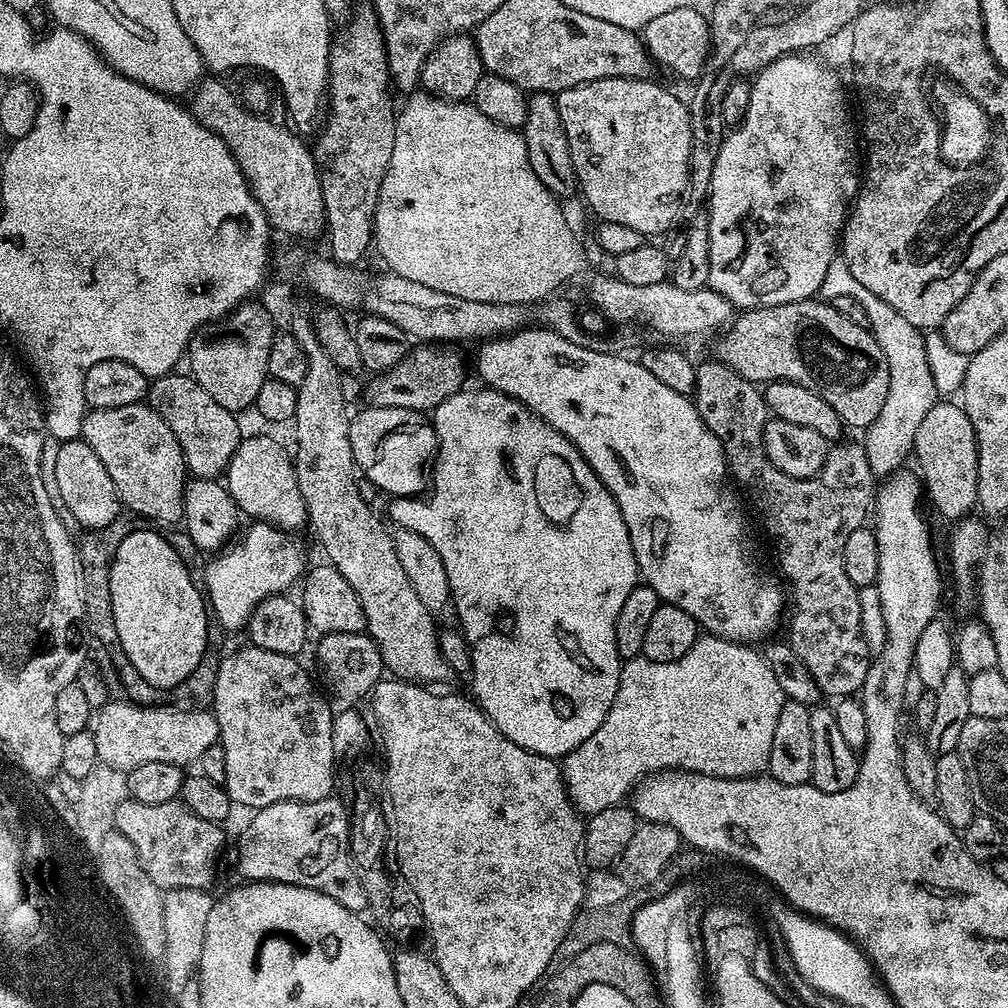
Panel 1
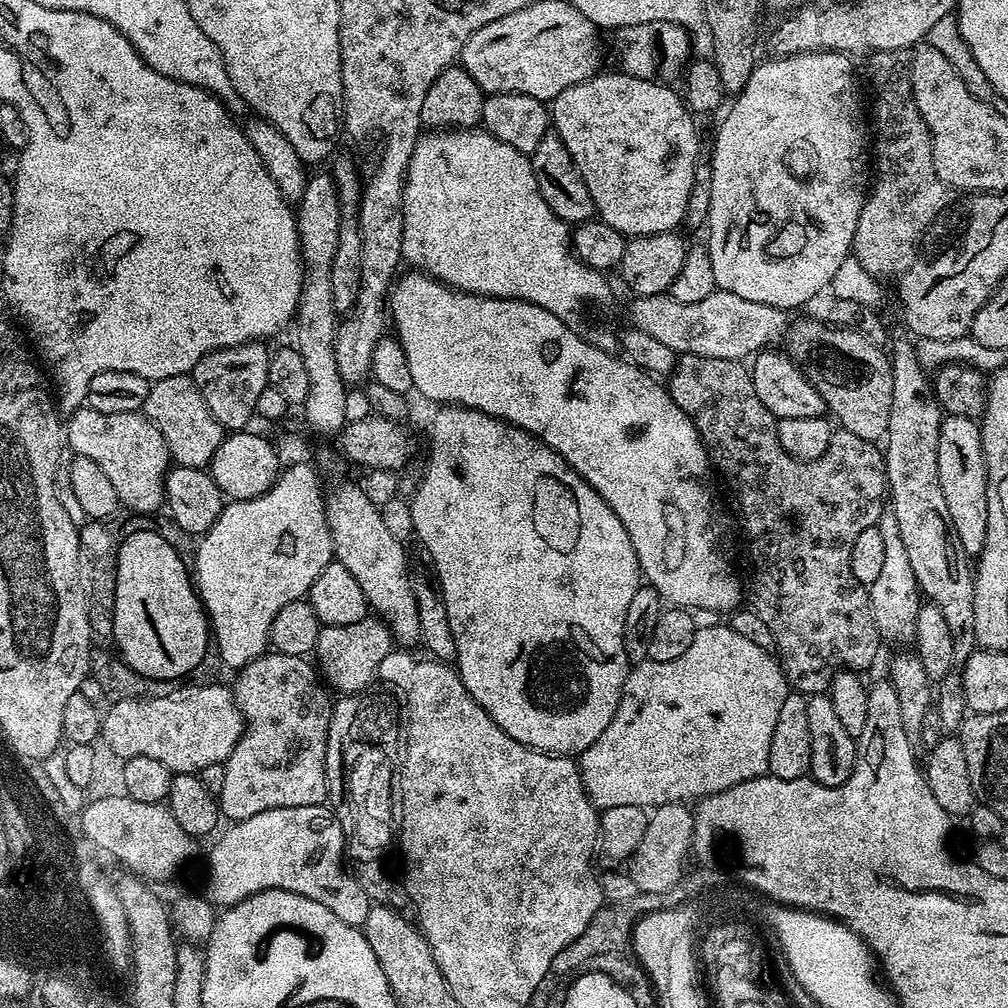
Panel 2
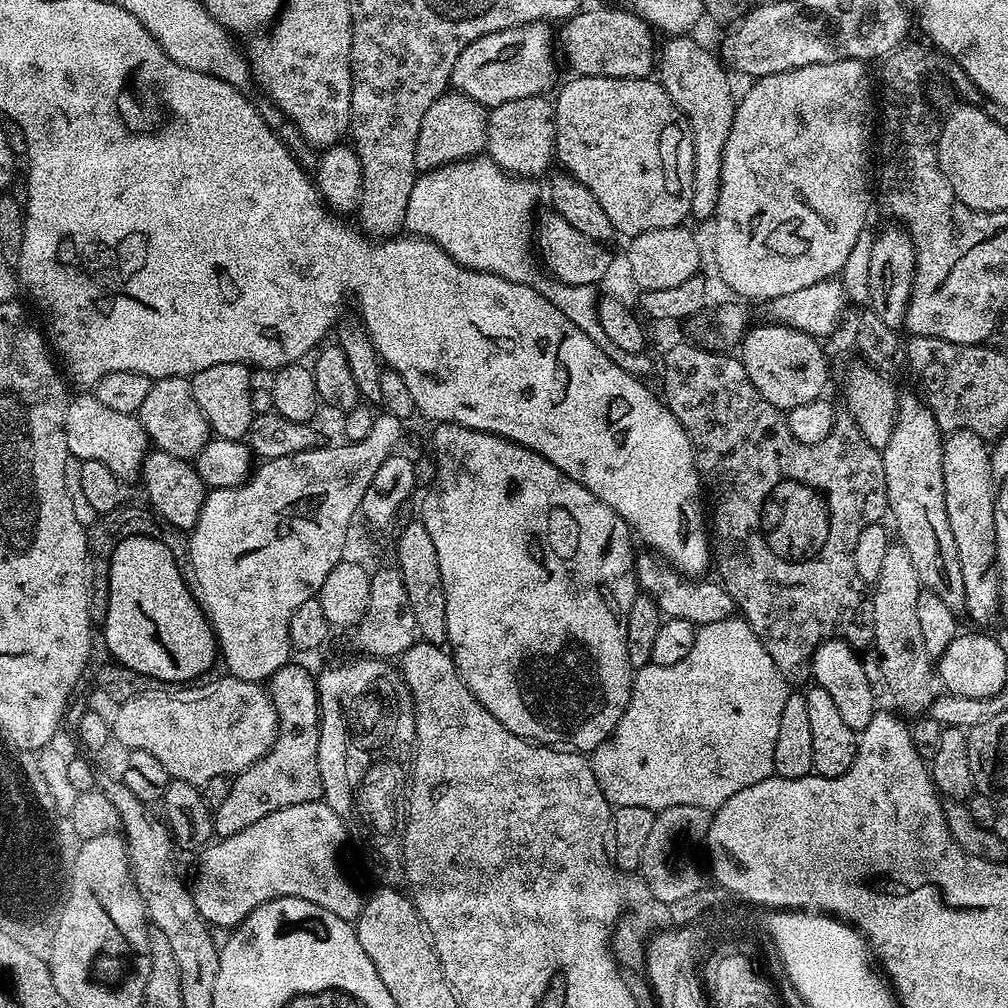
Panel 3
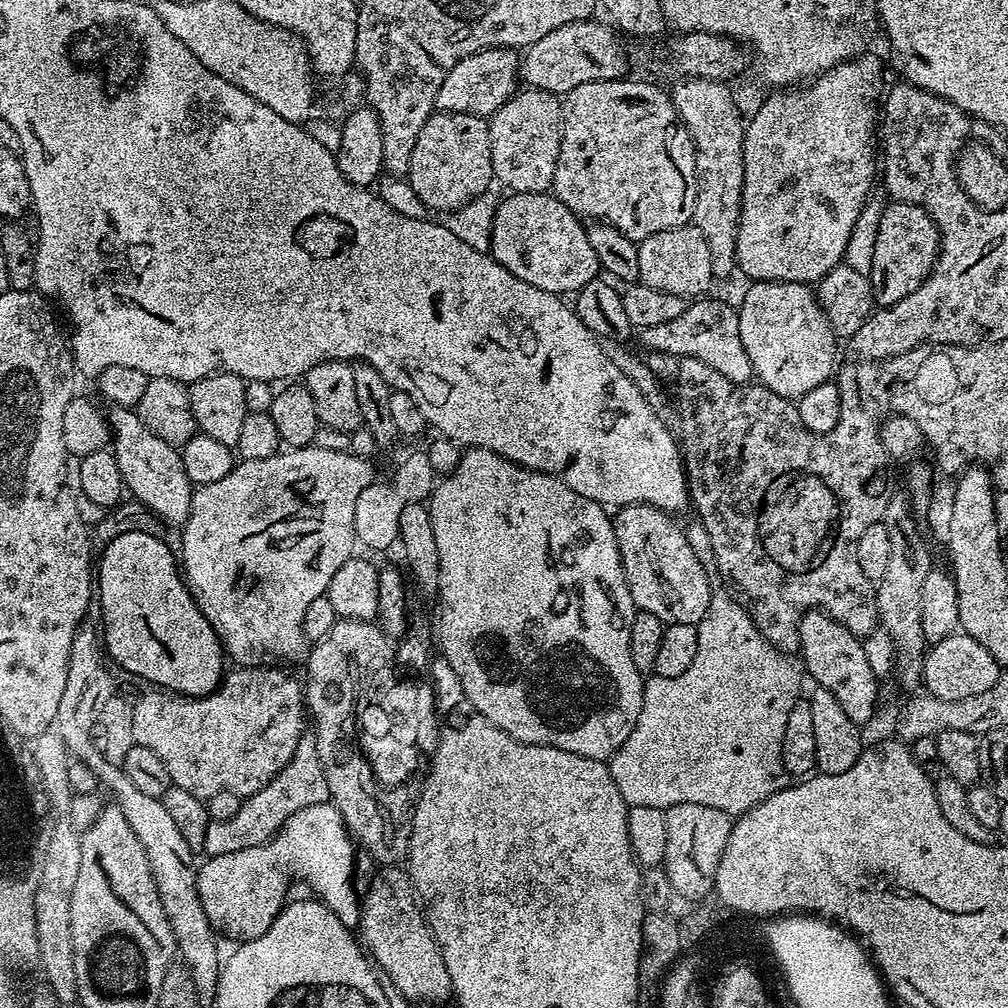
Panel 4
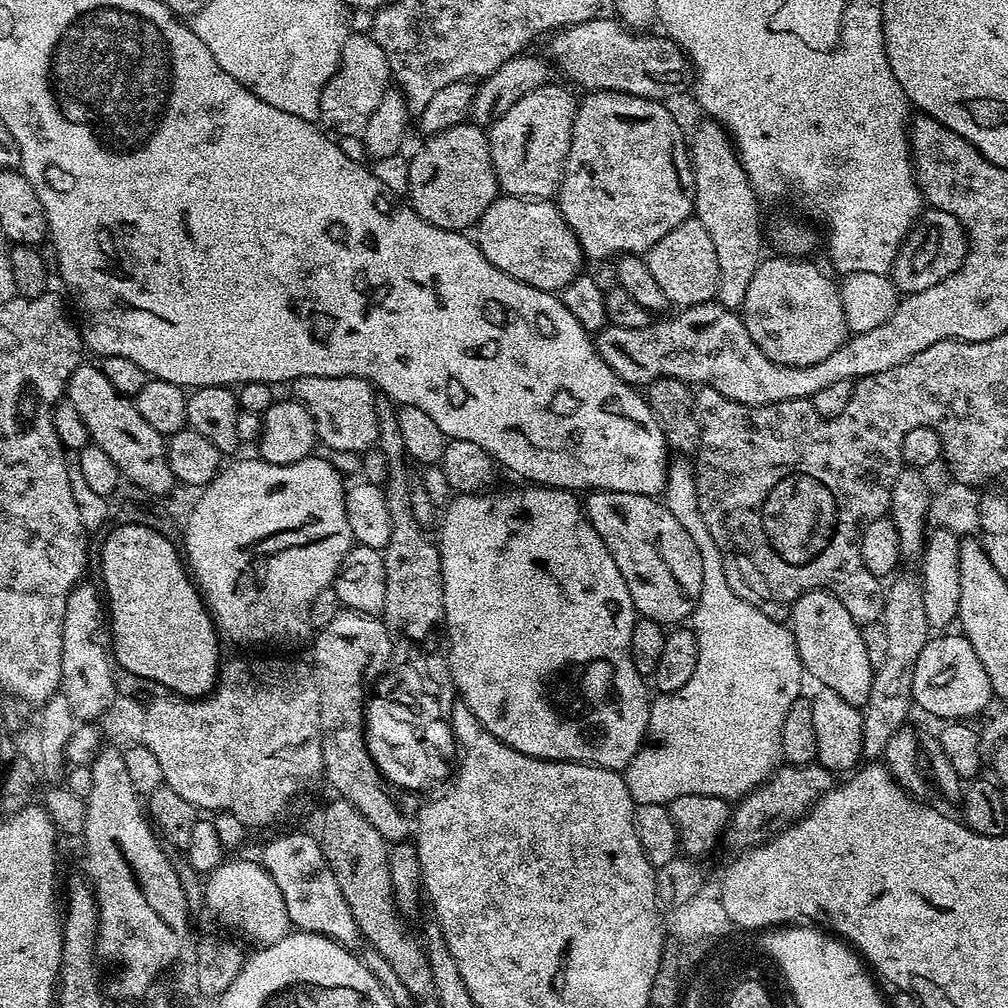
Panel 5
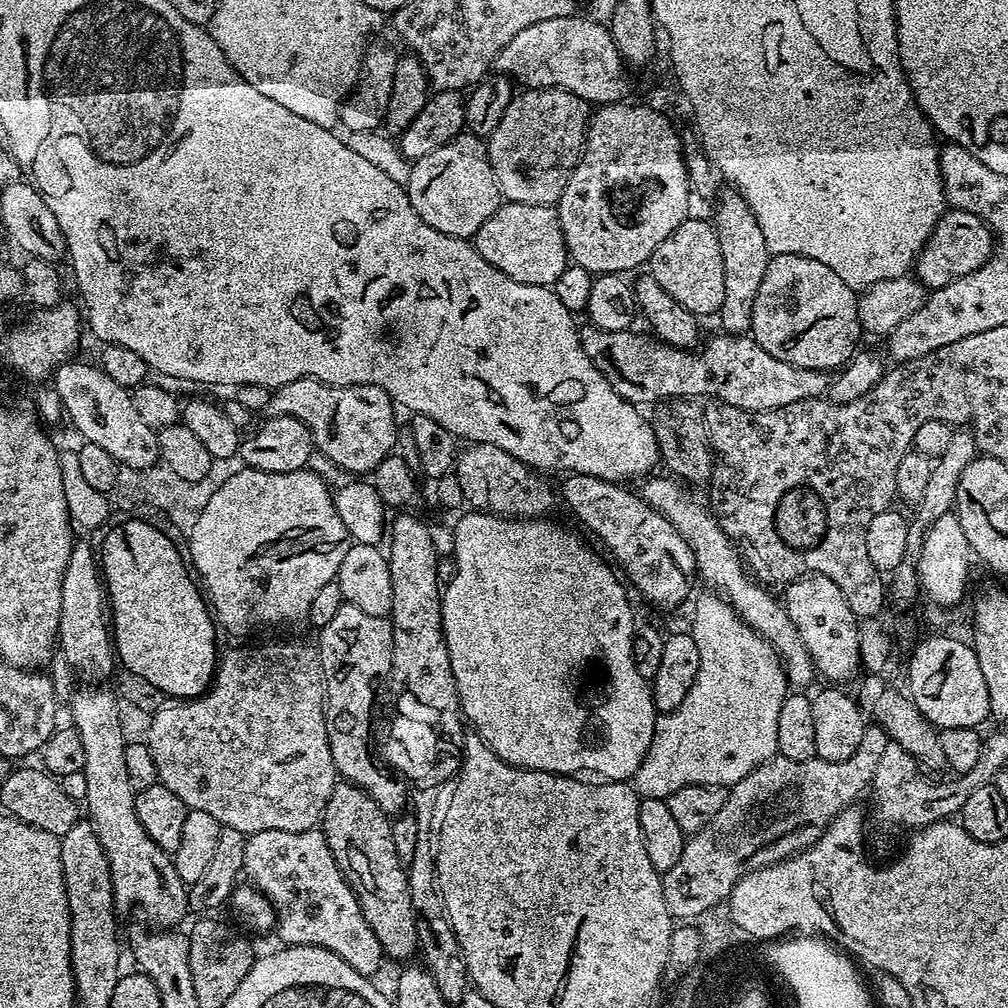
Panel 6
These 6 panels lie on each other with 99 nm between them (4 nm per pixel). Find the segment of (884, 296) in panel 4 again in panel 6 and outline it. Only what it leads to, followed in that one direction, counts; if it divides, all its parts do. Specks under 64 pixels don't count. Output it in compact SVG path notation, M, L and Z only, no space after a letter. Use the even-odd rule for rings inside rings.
M961 208L945 211L934 226L930 238L916 255L914 265L915 279L924 285L925 289L941 288L982 266L992 256L994 237L986 222L974 214Z

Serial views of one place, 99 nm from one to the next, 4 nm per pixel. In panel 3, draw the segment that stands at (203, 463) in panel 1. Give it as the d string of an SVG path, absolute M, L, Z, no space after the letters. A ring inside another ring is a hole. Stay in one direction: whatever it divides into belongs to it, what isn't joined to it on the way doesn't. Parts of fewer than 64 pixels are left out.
M167 376L152 381L150 394L146 394L138 415L149 441L159 451L174 454L174 458L195 461L202 446L209 442L210 429L206 422L206 414L198 410L198 402L194 402L192 385L183 376Z

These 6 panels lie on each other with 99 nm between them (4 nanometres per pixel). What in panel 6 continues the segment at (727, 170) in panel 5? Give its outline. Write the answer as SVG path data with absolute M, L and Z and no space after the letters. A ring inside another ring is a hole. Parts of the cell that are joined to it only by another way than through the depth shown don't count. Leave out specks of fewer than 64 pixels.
M735 190L721 191L715 197L716 220L714 227L718 234L718 246L722 246L722 270L726 274L726 298L718 313L718 321L727 333L744 334L751 329L754 314L754 300L758 298L758 286L766 274L770 253L766 238L762 238L762 226L754 218L754 210Z

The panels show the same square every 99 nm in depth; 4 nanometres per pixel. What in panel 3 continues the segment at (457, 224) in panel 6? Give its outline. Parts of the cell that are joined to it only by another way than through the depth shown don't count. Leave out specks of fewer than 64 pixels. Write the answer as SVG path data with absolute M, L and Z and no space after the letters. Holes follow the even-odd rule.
M455 90L444 92L436 99L434 106L426 110L422 118L422 126L418 129L418 146L414 150L414 162L421 173L431 172L444 164L452 164L456 160L469 160L472 156L481 155L488 146L488 114L489 109L478 102L466 98Z

